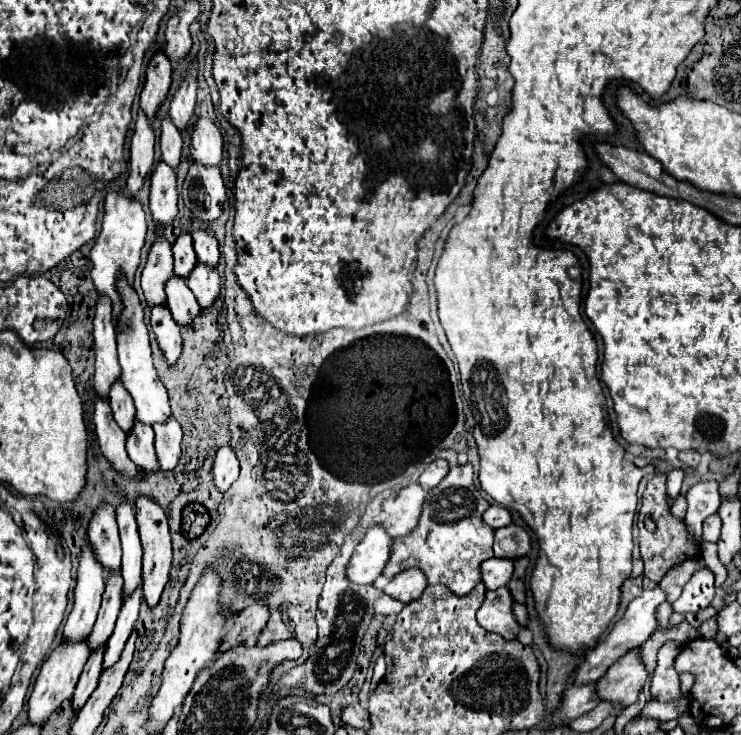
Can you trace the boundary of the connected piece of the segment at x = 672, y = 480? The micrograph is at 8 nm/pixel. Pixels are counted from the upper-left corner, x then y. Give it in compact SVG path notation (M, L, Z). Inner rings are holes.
M672 469L668 473L668 497L670 497L670 505L674 501L674 497L678 497L680 487L682 487L682 479L684 479L684 469Z

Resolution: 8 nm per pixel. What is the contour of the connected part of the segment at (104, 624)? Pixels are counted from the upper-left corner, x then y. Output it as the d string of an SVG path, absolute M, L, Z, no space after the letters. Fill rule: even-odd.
M120 569L108 573L106 591L104 591L104 597L102 597L102 607L100 607L98 619L94 623L94 629L88 637L88 643L90 643L92 651L98 649L100 645L106 645L108 637L112 635L114 623L116 623L116 617L118 617L120 605L122 605L122 601L120 601L122 589L124 589L124 581L120 581Z

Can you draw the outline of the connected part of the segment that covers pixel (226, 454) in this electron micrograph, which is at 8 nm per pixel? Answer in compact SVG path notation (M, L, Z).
M224 445L220 447L220 451L214 457L214 465L212 465L212 473L214 473L214 487L218 491L228 491L230 485L238 479L240 473L240 463L232 451L232 447Z

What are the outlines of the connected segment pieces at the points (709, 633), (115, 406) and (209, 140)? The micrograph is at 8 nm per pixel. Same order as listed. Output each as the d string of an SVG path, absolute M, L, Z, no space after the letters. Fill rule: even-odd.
M717 615L701 624L701 626L697 630L700 637L704 639L714 639L716 637L716 619Z
M116 379L116 383L110 389L110 407L112 407L116 423L128 433L134 425L136 409L134 409L134 401L130 393L124 389L124 385L120 385L120 379Z
M198 117L190 129L190 153L204 165L220 165L222 133L208 117Z

